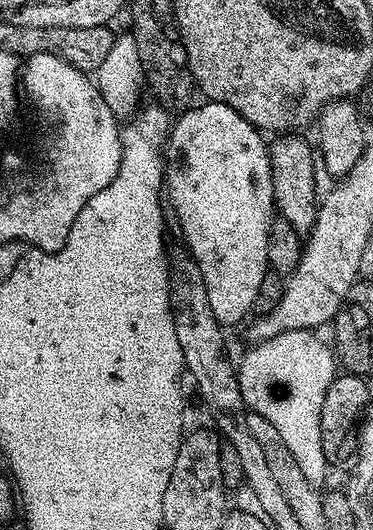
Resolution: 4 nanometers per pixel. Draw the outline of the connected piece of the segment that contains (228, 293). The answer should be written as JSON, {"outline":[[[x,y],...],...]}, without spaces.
{"outline":[[[211,101],[201,104],[185,110],[168,135],[166,199],[176,210],[180,231],[188,242],[186,250],[202,269],[210,309],[214,309],[214,317],[221,325],[229,325],[253,314],[262,277],[270,271],[266,241],[274,204],[269,144],[230,105]]]}

